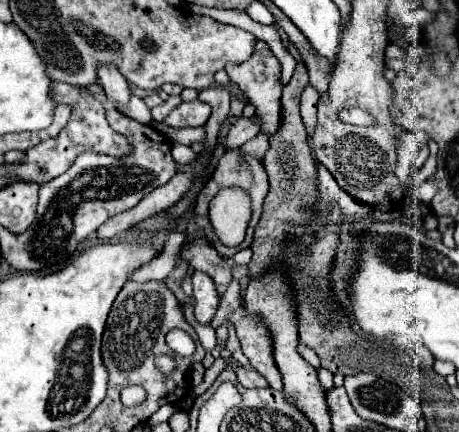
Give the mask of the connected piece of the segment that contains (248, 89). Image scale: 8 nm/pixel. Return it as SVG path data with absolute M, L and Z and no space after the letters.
M258 40L256 42L256 54L242 64L232 64L226 66L226 72L230 76L232 82L236 82L240 86L240 90L244 92L244 96L248 98L248 102L254 106L254 118L260 122L260 132L266 134L268 138L272 138L280 124L282 124L282 80L280 80L280 62L278 58L270 52L270 48Z

